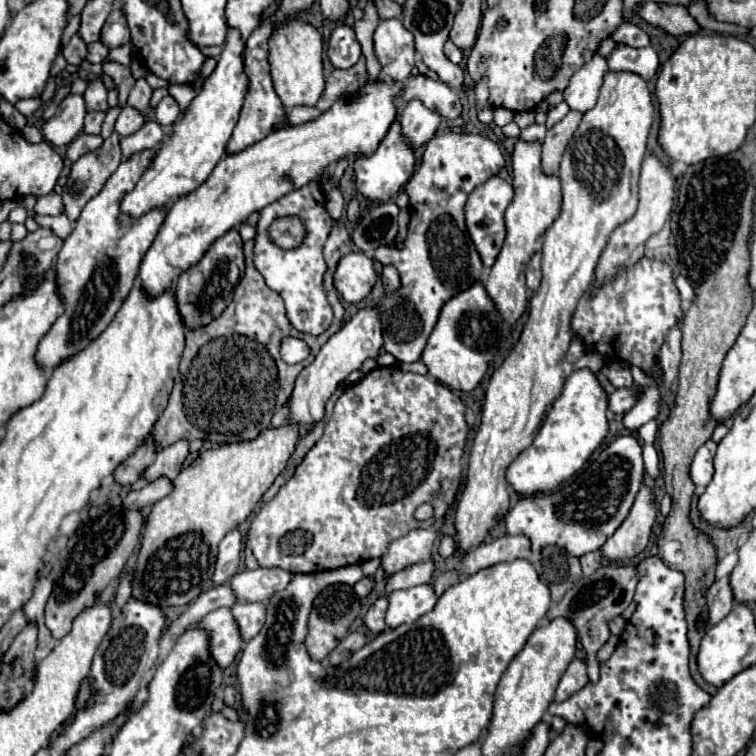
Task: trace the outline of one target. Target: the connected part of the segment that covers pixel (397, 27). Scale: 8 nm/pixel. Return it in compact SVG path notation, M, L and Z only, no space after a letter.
M398 19L380 21L374 33L374 49L384 71L398 83L410 77L416 63L414 35Z

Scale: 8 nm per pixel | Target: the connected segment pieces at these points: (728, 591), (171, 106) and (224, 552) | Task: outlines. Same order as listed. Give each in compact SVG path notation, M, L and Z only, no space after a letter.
M724 577L722 581L716 581L710 589L708 589L708 607L710 607L710 623L718 623L722 617L726 617L726 613L730 613L732 605L734 605L734 591L730 587L730 577Z
M166 95L166 97L158 103L154 115L156 115L156 121L158 121L160 125L164 125L164 127L172 125L172 123L178 119L178 115L180 115L180 109L178 109L174 97Z
M238 529L228 531L228 535L222 539L218 547L218 559L216 559L216 571L212 581L216 585L222 585L232 579L232 575L240 567L240 551L242 551L242 535Z

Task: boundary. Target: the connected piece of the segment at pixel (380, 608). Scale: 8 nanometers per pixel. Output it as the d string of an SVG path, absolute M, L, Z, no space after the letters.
M380 597L366 613L364 617L364 623L366 627L372 631L372 633L382 633L386 629L386 623L384 623L384 615L386 615L386 609L388 609L388 599L386 597Z

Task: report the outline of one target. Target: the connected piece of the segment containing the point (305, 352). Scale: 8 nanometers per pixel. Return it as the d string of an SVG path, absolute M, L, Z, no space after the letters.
M286 337L282 341L282 359L288 363L288 365L294 365L294 363L300 363L304 361L308 355L310 355L310 349L308 345L302 341L302 339L294 339L294 337Z

